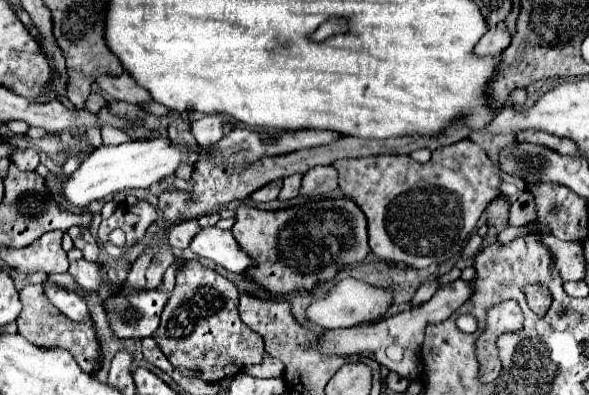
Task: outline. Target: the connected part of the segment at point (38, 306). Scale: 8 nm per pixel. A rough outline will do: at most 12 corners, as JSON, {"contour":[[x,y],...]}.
{"contour":[[42,284],[20,292],[20,336],[40,348],[72,352],[94,372],[94,322],[66,318]]}

